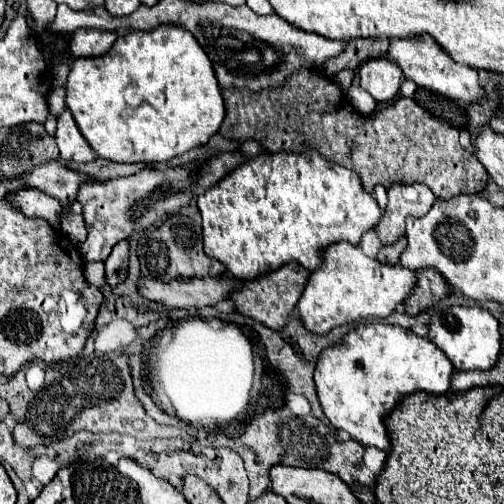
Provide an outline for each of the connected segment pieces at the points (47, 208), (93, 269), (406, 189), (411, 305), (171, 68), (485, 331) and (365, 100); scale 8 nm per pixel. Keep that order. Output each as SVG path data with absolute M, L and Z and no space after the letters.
M25 189L25 191L15 191L13 195L15 203L19 203L23 215L27 217L39 217L45 219L53 229L59 227L61 221L61 203L47 193L39 189Z
M89 263L85 265L85 279L99 287L99 289L109 289L109 285L105 283L105 275L103 275L103 263Z
M393 183L387 189L389 203L383 209L381 221L373 227L373 231L379 235L381 243L395 243L403 235L405 227L405 217L415 215L423 217L429 209L431 203L435 203L435 195L427 185L403 185L403 183Z
M417 269L415 275L417 275L417 285L403 303L409 315L417 315L425 307L431 307L433 303L449 295L447 281L435 269Z
M181 27L129 31L105 55L75 59L65 83L65 103L91 149L101 159L115 163L165 163L205 145L219 131L225 117L221 87L215 71L211 71L211 61L203 55L195 37Z
M451 305L431 313L427 323L427 339L433 341L453 363L457 371L469 369L487 369L493 367L501 353L501 333L497 319L483 307L465 307L465 305Z
M351 87L349 91L347 91L347 97L349 97L349 101L351 101L351 105L357 109L357 111L361 111L361 113L373 113L376 109L377 102L375 99L371 99L371 95L367 95L367 91L365 89L361 89L361 87Z

